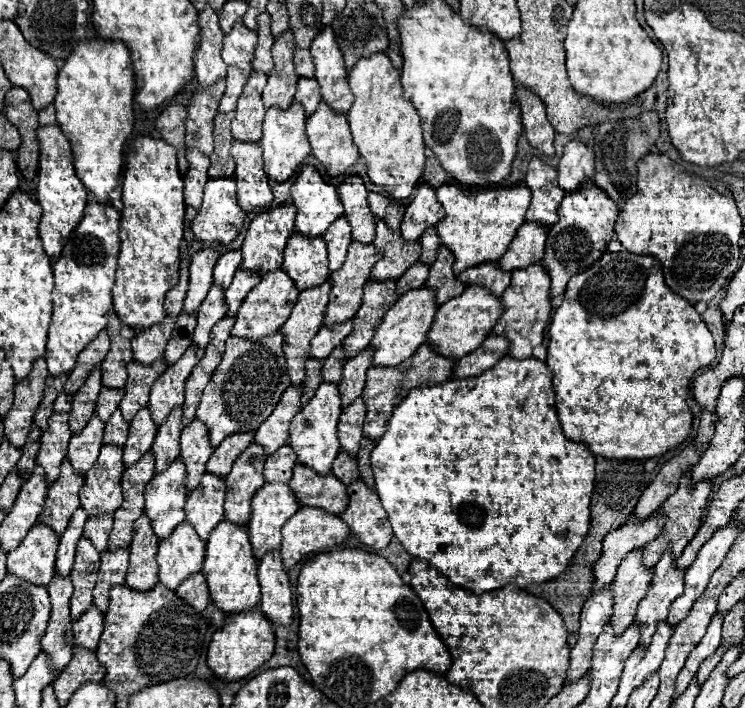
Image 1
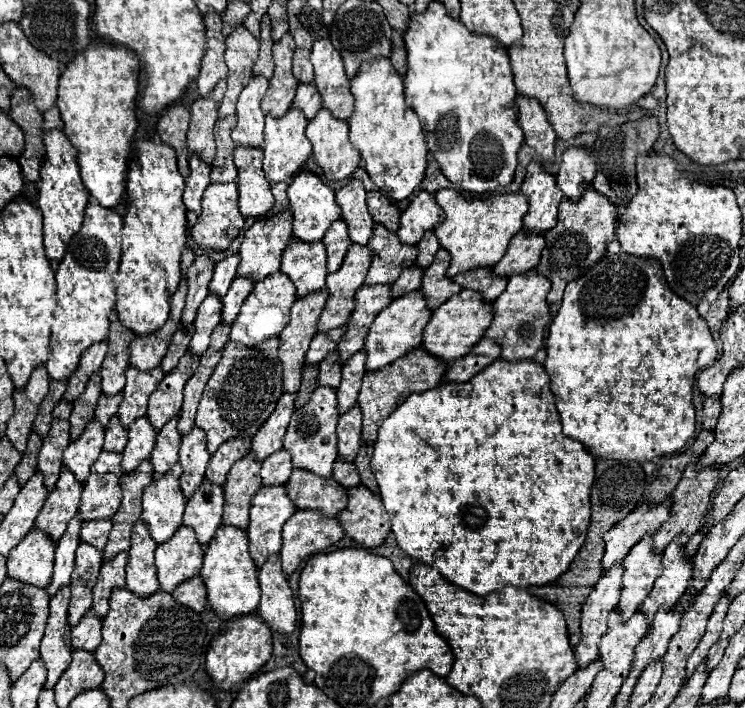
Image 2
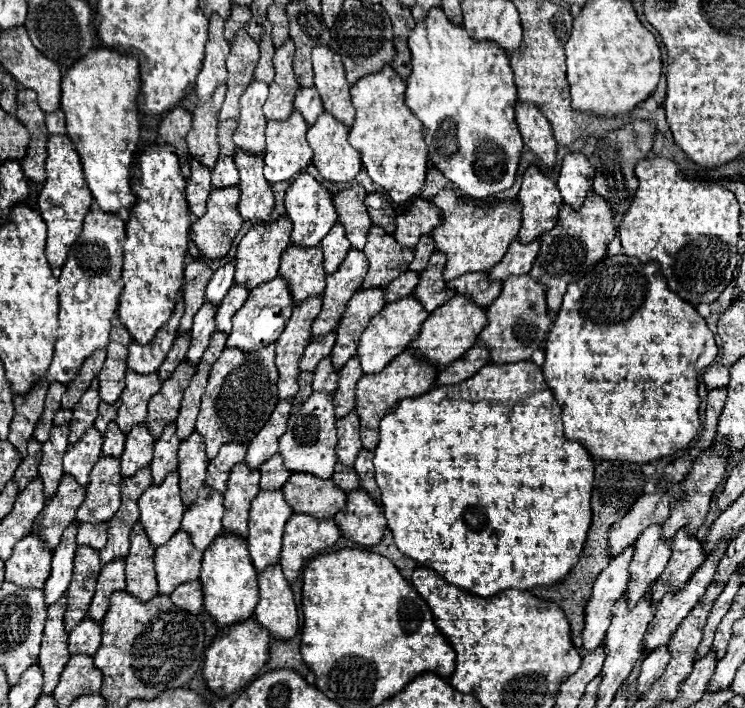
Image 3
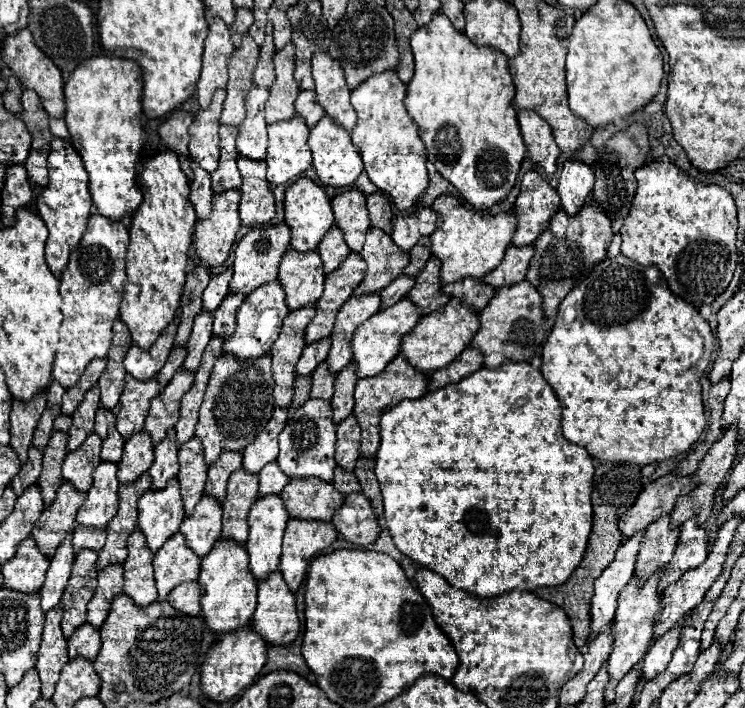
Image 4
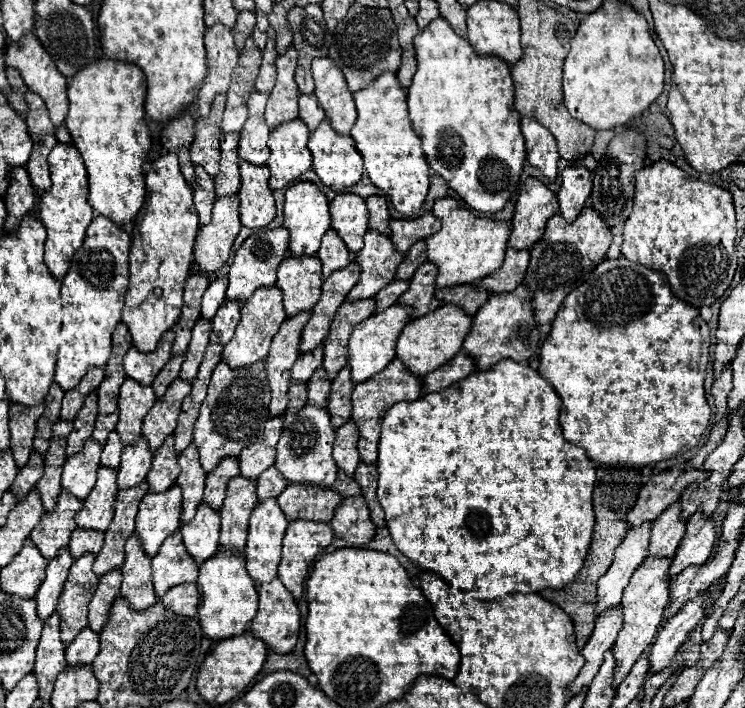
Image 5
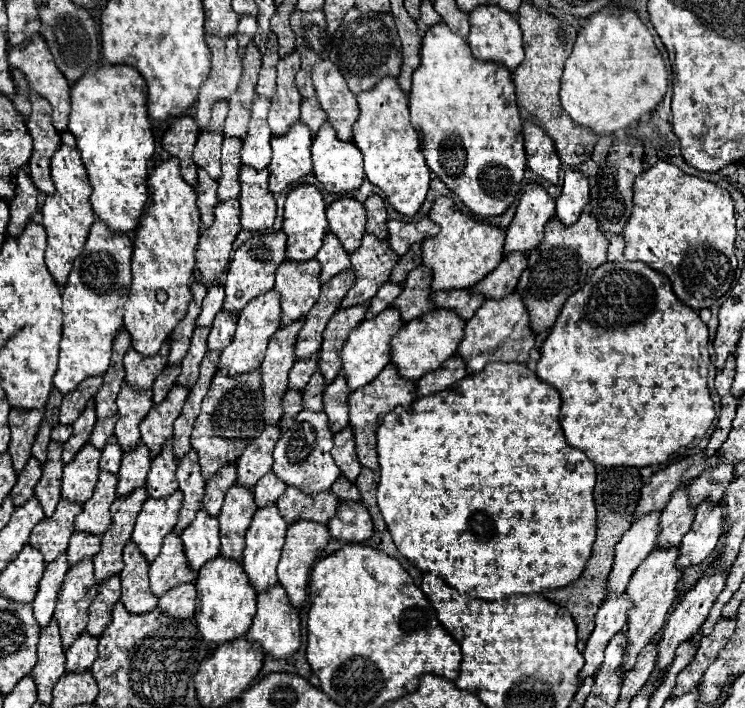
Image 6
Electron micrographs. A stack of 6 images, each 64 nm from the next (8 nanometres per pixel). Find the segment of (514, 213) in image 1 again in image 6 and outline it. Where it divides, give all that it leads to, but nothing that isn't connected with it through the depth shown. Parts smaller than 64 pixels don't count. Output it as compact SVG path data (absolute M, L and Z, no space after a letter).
M438 196L428 216L440 226L440 232L434 238L426 238L422 246L422 262L434 272L434 280L432 280L434 292L470 288L478 280L488 276L494 268L498 268L498 264L504 260L506 232L498 226L474 220L472 216L464 214L454 204L452 198Z

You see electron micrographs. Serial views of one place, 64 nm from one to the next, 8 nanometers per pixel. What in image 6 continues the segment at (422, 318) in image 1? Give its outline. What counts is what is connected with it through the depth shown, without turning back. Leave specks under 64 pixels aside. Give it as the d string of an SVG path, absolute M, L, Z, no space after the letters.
M386 308L376 318L360 322L350 332L350 336L342 348L342 368L346 372L346 380L348 380L350 390L356 390L356 388L370 384L380 374L380 370L390 364L390 340L392 340L392 336L398 334L402 324L404 322L400 318L400 312L396 308Z

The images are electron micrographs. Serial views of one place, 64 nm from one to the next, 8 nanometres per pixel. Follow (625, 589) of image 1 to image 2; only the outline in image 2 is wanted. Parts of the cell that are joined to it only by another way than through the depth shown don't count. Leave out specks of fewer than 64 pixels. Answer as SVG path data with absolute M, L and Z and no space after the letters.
M646 536L640 544L636 544L628 556L624 558L624 578L620 590L620 602L616 610L620 612L620 620L630 620L636 608L644 602L654 580L660 576L662 554L652 554L652 536Z

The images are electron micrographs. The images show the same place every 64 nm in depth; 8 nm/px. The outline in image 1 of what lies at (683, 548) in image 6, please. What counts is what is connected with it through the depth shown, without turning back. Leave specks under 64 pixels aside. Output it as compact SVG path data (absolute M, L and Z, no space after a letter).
M666 550L660 562L654 566L654 576L650 582L648 594L640 600L638 612L634 616L634 624L640 628L640 646L650 644L658 620L666 620L670 604L682 594L684 588L684 572L676 570L672 552Z

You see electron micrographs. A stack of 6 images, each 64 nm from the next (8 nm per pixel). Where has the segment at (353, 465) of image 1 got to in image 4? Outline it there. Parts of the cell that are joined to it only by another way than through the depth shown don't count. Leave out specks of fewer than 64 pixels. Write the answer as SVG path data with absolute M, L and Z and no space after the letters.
M336 468L334 472L334 480L332 480L334 488L342 494L350 494L350 492L360 492L360 484L358 484L358 478L352 474L352 472L346 472L344 468Z

